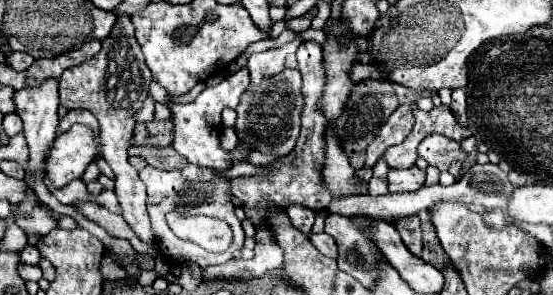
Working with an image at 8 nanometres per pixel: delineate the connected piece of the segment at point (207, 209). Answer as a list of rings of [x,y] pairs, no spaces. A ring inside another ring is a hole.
[[[146,165],[140,171],[140,179],[148,187],[148,213],[150,213],[150,219],[152,219],[152,229],[156,233],[160,251],[164,255],[168,255],[170,261],[174,261],[174,263],[192,261],[192,263],[198,263],[204,269],[204,267],[210,267],[210,265],[222,265],[222,263],[230,261],[234,257],[234,253],[244,247],[244,231],[242,231],[242,225],[240,225],[240,219],[234,215],[234,205],[230,201],[232,199],[230,197],[230,181],[220,177],[220,171],[206,169],[206,167],[200,167],[200,165],[186,165],[180,171],[160,171],[160,169],[154,169],[154,167]],[[168,211],[178,211],[182,215],[210,215],[210,217],[226,221],[230,225],[232,233],[234,233],[234,241],[232,241],[230,249],[226,253],[208,253],[206,249],[200,249],[194,243],[186,243],[186,241],[178,239],[166,223],[166,213]]]

